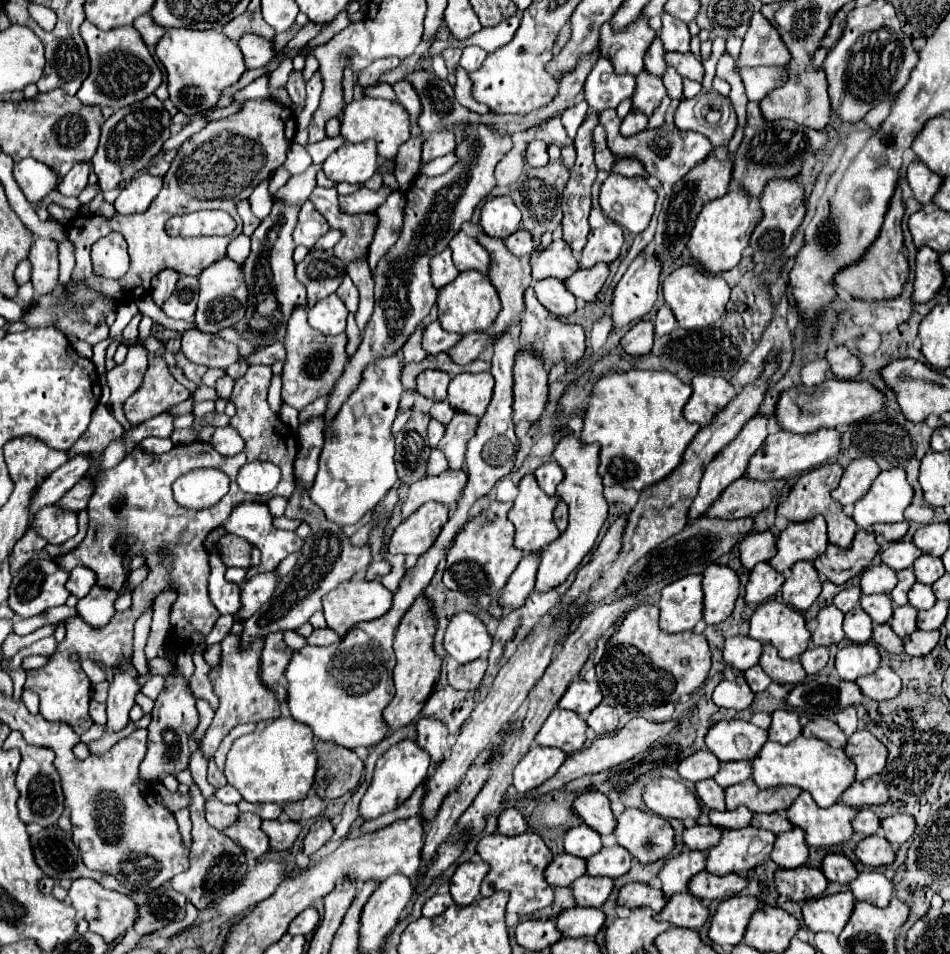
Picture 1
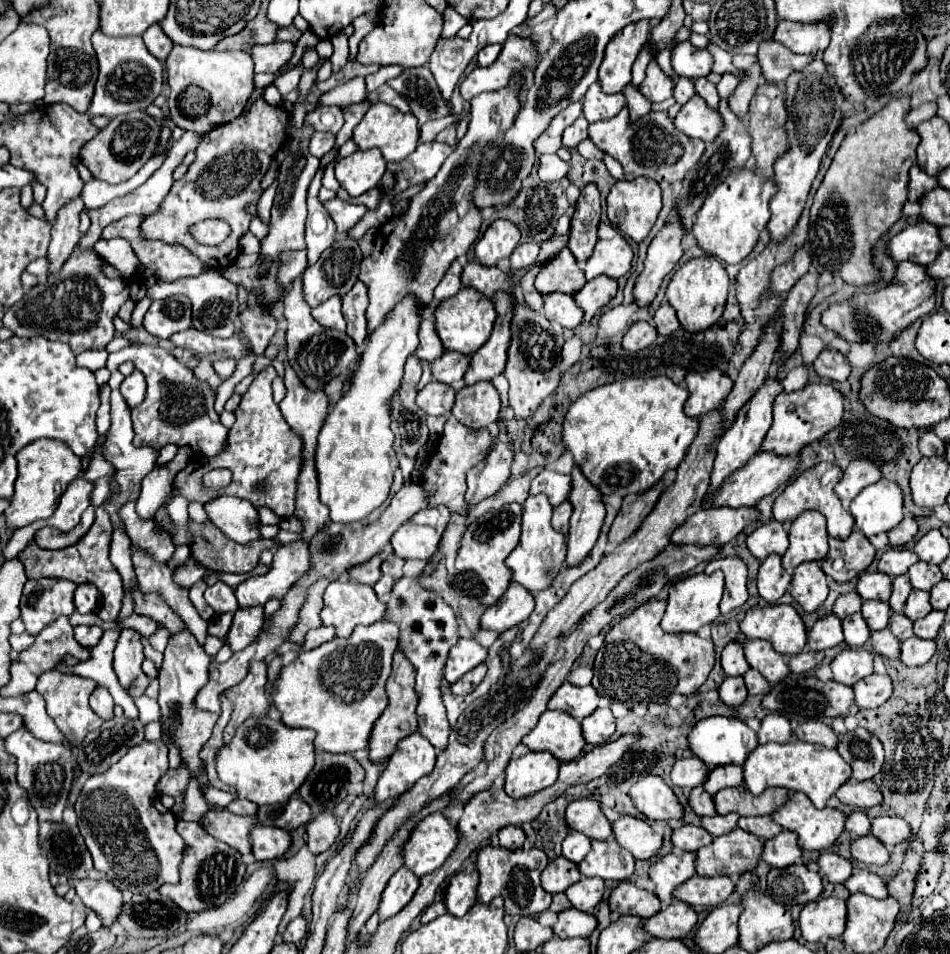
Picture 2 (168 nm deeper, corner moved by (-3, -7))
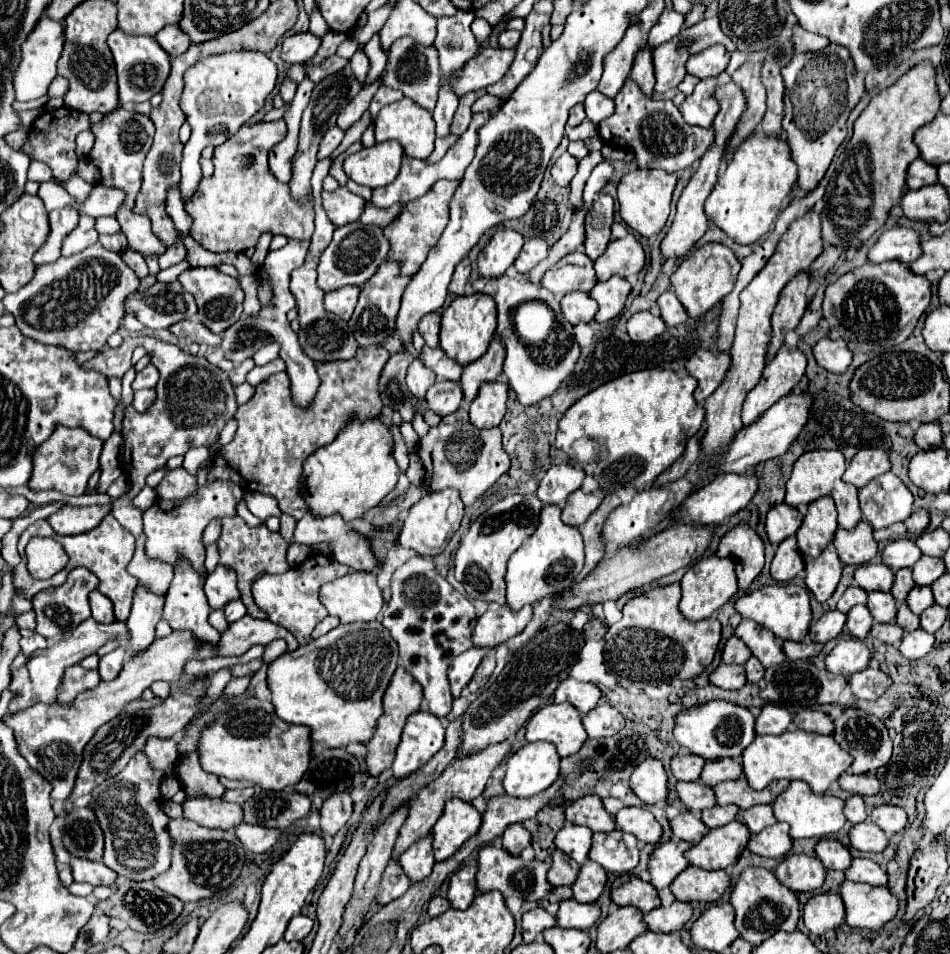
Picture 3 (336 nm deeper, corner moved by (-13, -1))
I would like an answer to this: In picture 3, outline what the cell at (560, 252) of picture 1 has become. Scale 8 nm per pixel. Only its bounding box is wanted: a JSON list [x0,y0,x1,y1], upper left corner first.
[542,251,596,293]

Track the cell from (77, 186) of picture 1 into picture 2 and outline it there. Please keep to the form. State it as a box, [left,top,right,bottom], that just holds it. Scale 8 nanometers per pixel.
[48,197,84,273]

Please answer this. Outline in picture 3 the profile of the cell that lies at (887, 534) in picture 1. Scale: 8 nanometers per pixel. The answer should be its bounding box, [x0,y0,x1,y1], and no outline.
[904,509,930,535]

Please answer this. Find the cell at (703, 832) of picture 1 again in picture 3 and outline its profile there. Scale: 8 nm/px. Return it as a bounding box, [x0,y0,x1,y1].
[670,811,710,843]

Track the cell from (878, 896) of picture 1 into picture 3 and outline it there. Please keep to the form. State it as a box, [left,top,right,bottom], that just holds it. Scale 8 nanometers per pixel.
[846,859,888,885]

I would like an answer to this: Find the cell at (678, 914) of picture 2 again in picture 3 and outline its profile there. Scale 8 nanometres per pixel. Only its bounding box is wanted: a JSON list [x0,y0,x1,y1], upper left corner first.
[644,901,694,933]

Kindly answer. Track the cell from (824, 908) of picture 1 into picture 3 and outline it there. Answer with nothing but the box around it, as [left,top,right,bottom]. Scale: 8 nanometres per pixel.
[804,893,846,935]

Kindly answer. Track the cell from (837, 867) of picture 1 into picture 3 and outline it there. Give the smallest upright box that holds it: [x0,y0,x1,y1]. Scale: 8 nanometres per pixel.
[814,839,852,871]

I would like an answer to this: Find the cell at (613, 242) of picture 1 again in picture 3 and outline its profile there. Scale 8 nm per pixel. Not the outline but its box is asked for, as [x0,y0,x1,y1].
[594,233,646,281]

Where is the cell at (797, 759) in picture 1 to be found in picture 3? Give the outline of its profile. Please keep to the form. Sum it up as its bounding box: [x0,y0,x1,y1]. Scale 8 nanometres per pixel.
[742,729,852,795]

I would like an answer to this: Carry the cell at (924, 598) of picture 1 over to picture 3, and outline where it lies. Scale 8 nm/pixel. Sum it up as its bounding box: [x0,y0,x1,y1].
[906,587,934,615]

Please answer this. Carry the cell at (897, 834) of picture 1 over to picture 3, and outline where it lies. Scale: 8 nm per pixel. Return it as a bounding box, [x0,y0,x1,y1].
[868,805,908,835]

